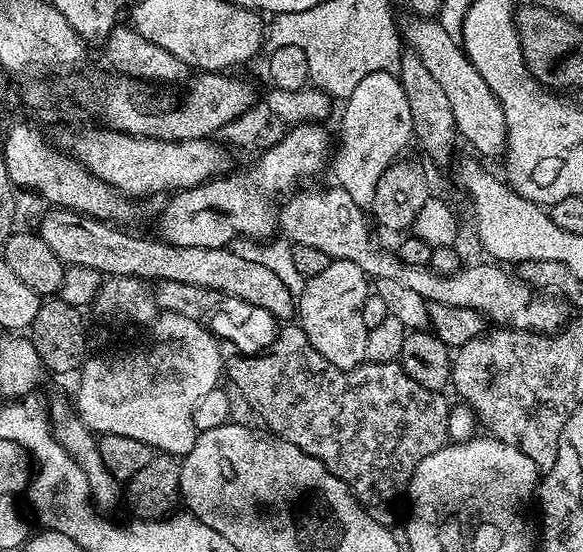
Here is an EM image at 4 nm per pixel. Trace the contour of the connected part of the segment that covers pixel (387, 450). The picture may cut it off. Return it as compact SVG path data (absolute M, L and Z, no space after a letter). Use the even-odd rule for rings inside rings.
M289 324L285 331L283 329L276 335L276 341L264 352L260 354L243 354L236 349L231 343L222 341L221 360L223 363L223 374L226 379L233 381L232 389L245 397L245 402L265 421L264 429L270 435L276 436L282 442L290 442L295 444L295 448L299 448L303 452L307 452L311 456L315 456L334 476L339 480L343 480L343 484L353 493L353 497L365 507L366 510L372 512L373 519L376 522L388 523L390 521L389 514L385 510L381 510L397 493L402 493L403 487L413 477L413 470L420 462L431 452L435 452L441 446L446 445L449 438L449 412L450 403L445 403L445 394L423 388L423 384L415 384L415 380L411 380L411 376L407 376L407 372L401 366L400 361L396 362L365 362L354 368L354 370L337 370L335 364L331 364L323 356L319 356L319 352L315 352L315 348L311 344L311 340L307 340L307 336L301 331L300 325Z

